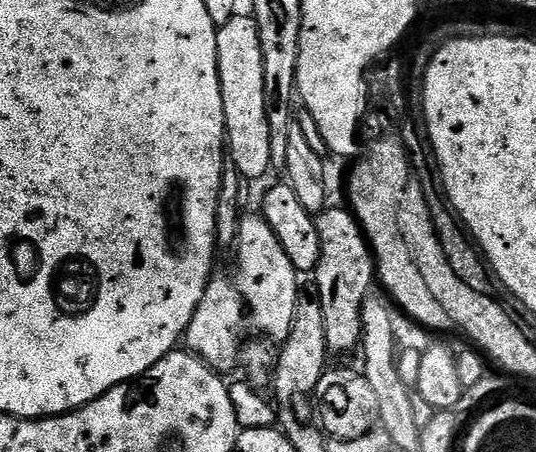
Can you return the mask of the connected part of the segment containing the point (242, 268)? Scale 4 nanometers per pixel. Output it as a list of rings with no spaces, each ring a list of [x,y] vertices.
[[[261,215],[243,216],[234,251],[234,270],[231,273],[218,271],[211,276],[208,287],[204,291],[204,299],[200,299],[200,307],[196,307],[196,315],[192,315],[192,323],[186,328],[184,338],[185,348],[189,352],[201,359],[205,365],[209,365],[215,373],[223,375],[229,374],[229,369],[239,364],[240,354],[247,339],[255,335],[274,343],[288,339],[300,292],[300,284],[298,285],[300,275],[292,267],[288,255],[284,255],[284,247],[280,247],[280,239],[276,239],[272,227],[268,227],[268,223]]]

